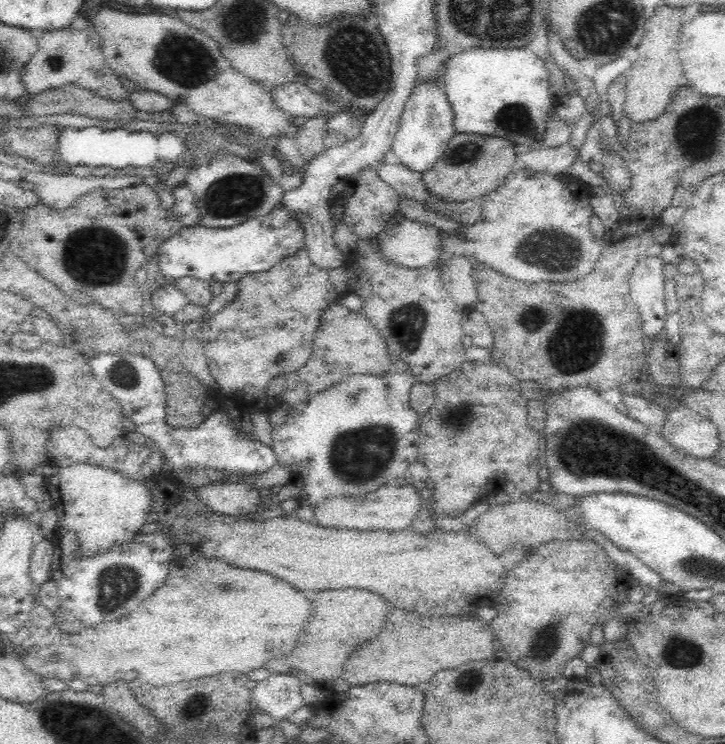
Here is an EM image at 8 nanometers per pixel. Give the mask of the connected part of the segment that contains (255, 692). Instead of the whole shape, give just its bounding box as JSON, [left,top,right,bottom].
[251,673,305,721]

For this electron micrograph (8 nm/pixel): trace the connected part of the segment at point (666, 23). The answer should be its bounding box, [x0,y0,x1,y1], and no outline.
[623,6,687,124]

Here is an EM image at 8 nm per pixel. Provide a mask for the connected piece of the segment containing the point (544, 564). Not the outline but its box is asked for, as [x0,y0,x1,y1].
[488,536,618,680]

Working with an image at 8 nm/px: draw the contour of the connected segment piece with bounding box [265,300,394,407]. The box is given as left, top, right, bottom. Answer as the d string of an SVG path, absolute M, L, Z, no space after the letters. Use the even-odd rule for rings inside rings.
M336 300L321 312L321 319L317 329L314 332L314 356L310 356L310 360L302 368L298 368L297 371L270 379L266 386L265 394L280 402L286 402L290 407L294 407L294 405L309 399L314 393L325 391L328 387L341 383L344 379L348 379L350 375L358 373L381 375L394 370L393 355L389 352L389 348L386 347L386 342L380 337L377 328L362 313L350 311L349 308L346 308Z

